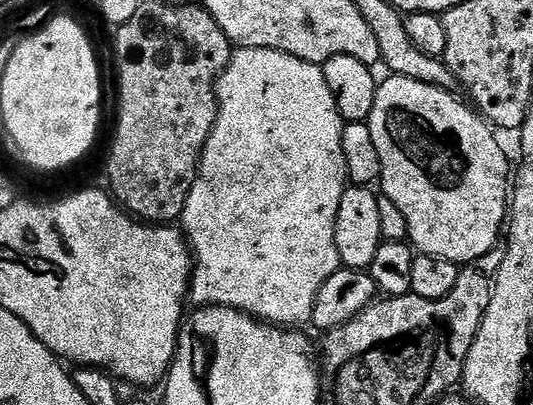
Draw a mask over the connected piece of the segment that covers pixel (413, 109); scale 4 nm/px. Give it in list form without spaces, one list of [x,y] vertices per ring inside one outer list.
[[[392,74],[386,75],[386,77],[386,80],[382,79],[378,83],[375,106],[367,121],[371,130],[371,139],[374,140],[375,147],[379,149],[379,162],[381,163],[380,191],[387,198],[391,198],[391,202],[395,202],[395,206],[399,206],[403,218],[407,218],[408,243],[420,255],[447,258],[447,262],[455,262],[458,266],[473,264],[479,258],[486,256],[490,250],[498,247],[503,236],[503,229],[507,224],[507,213],[511,203],[511,164],[509,168],[509,160],[505,157],[505,148],[497,141],[498,133],[494,131],[489,121],[474,111],[464,99],[461,101],[459,97],[452,96],[454,93],[450,89],[440,88],[427,82],[417,82],[415,78],[403,78]]]

